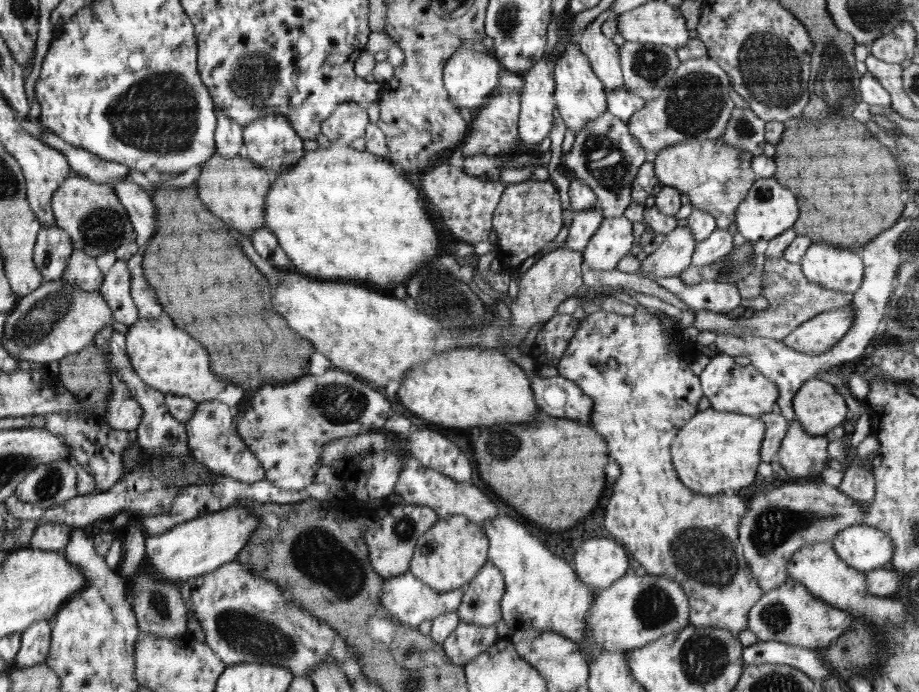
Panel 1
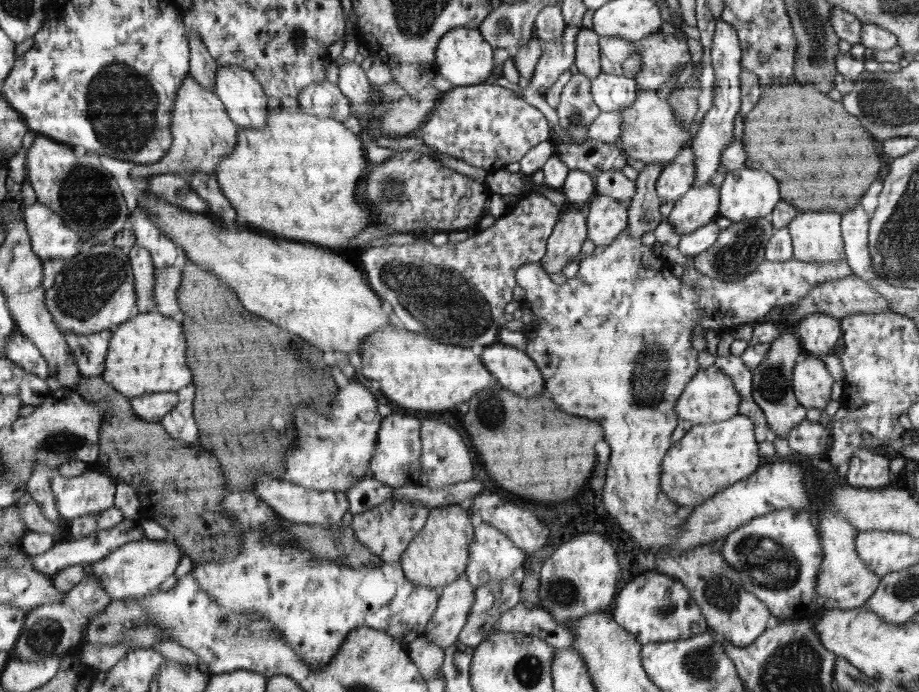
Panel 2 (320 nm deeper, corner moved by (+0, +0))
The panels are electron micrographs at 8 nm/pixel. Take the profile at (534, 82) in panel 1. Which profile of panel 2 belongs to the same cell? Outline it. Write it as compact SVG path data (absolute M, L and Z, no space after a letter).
M565 23L561 41L547 41L540 56L531 83L539 87L544 100L547 91L559 76L575 62L575 42L579 28Z

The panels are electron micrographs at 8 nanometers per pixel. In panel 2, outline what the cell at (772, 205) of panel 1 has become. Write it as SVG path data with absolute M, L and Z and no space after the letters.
M742 167L735 171L727 171L719 189L719 216L737 223L742 220L770 218L776 204L782 200L778 182L765 170Z

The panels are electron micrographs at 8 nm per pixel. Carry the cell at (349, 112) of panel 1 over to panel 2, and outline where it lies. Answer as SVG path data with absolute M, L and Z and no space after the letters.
M328 81L312 83L297 96L300 110L343 122L350 115L351 102L340 87Z

